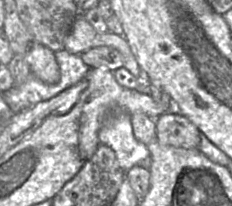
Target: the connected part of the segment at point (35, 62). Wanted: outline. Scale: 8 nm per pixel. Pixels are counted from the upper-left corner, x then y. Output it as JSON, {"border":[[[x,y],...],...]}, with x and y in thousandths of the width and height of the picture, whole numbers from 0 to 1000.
{"border":[[[142,204],[116,243],[116,296],[134,364],[198,408],[241,403],[259,379],[259,335],[237,252],[216,233]]]}

